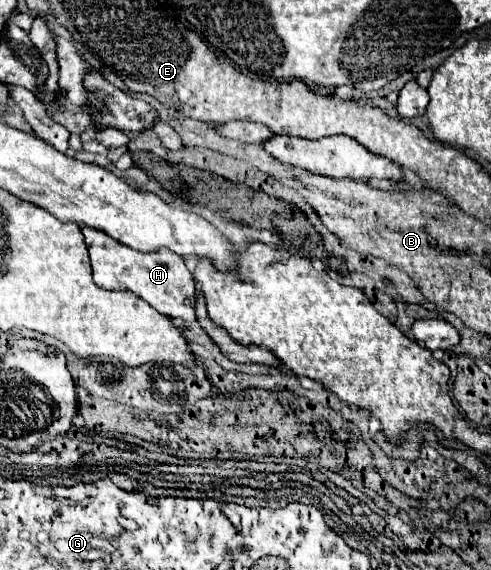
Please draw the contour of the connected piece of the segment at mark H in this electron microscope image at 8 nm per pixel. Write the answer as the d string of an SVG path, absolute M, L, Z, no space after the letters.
M84 228L82 230L86 238L86 246L90 252L94 282L104 290L128 290L146 300L152 308L158 312L180 318L186 322L194 322L194 292L196 282L188 268L184 266L182 256L174 254L172 250L158 250L158 252L138 252L122 242L116 242L114 238L108 238L108 234L100 234L100 230Z

